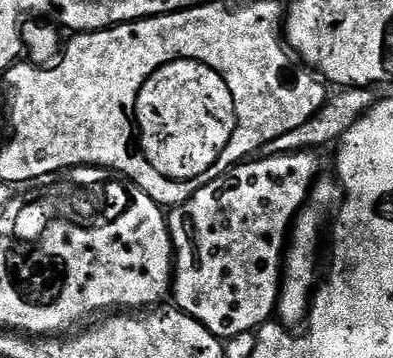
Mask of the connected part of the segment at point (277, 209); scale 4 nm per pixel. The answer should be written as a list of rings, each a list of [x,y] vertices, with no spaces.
[[[296,150],[289,154],[272,154],[259,157],[257,160],[240,162],[237,166],[233,166],[224,176],[212,180],[212,184],[204,184],[204,188],[200,188],[200,192],[196,192],[188,200],[184,200],[184,204],[173,207],[169,211],[170,235],[174,241],[172,302],[174,298],[173,305],[177,309],[182,310],[196,320],[200,320],[200,324],[204,324],[204,328],[208,328],[208,332],[212,332],[216,337],[223,340],[257,331],[259,326],[263,326],[265,322],[269,322],[275,317],[278,309],[278,294],[282,291],[282,271],[284,269],[284,259],[290,231],[295,218],[301,214],[302,207],[309,203],[310,192],[323,173],[322,162],[318,157],[319,155],[312,150]]]

